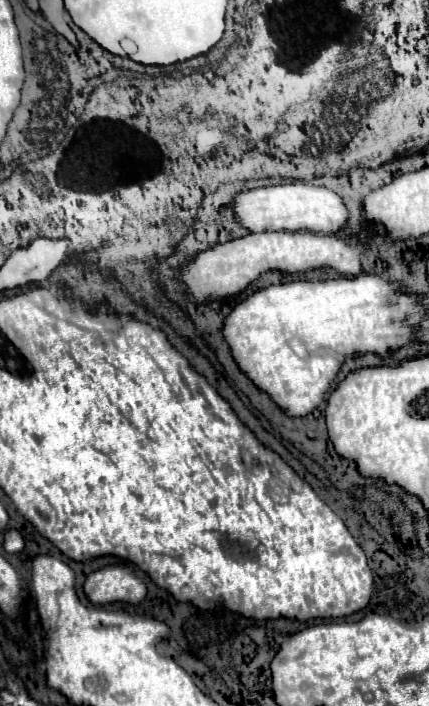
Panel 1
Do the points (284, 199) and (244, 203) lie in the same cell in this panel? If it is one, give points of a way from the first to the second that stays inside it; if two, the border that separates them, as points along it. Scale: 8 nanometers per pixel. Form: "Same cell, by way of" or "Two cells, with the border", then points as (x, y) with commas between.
Same cell, by way of (264, 205)

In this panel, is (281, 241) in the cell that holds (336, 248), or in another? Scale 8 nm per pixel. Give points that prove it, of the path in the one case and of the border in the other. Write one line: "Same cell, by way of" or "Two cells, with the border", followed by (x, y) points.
Same cell, by way of (286, 243)

